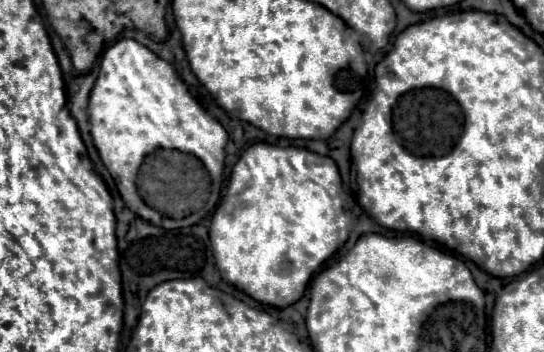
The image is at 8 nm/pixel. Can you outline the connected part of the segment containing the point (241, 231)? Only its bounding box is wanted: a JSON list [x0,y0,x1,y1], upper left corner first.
[209,146,352,308]

